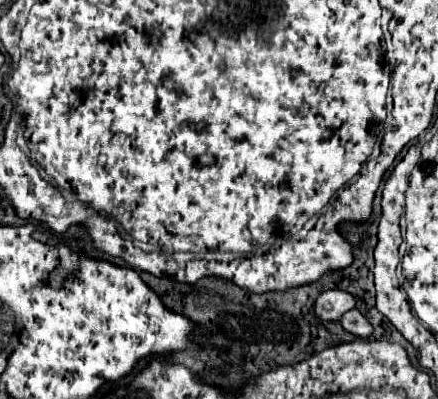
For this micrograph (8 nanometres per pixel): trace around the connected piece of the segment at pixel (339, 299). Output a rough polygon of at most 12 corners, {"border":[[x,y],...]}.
{"border":[[328,290],[314,302],[316,316],[340,320],[356,306],[344,290]]}

